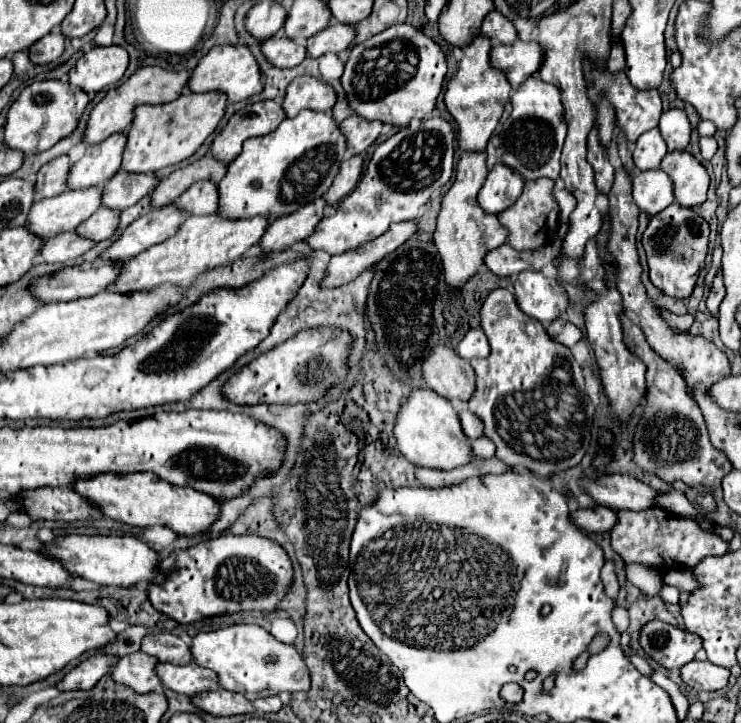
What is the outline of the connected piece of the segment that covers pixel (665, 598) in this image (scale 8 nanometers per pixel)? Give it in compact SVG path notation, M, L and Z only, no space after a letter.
M663 584L659 597L665 603L678 604L679 603L679 590L673 586Z

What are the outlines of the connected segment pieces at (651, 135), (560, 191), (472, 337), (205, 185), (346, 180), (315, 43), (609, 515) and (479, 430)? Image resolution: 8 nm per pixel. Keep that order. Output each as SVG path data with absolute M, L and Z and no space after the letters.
M651 129L637 139L635 149L633 149L633 161L641 171L657 169L665 153L667 153L667 145L661 139L659 129Z
M555 187L553 197L555 197L555 199L557 199L557 203L559 203L559 215L569 215L570 217L573 209L575 209L575 205L577 205L575 197L573 197L567 189L563 189L563 187Z
M471 329L463 339L461 343L457 345L457 353L465 359L465 361L471 361L475 357L487 357L491 353L491 347L489 347L489 341L483 333L483 329Z
M197 181L185 193L181 193L173 205L187 215L211 215L217 209L217 185L209 181Z
M361 155L345 159L343 165L341 165L341 169L339 169L339 173L337 173L337 177L335 177L335 181L333 181L333 185L331 185L331 189L323 195L325 203L329 207L333 207L345 195L349 195L353 191L353 187L357 185L361 173L363 173L363 157Z
M333 23L315 33L307 41L307 57L317 59L325 53L341 53L353 43L353 27L345 23Z
M591 507L591 509L577 509L571 513L571 521L587 531L587 533L605 533L611 531L617 523L617 513L609 507Z
M463 409L459 411L459 421L461 421L461 427L463 427L463 433L469 441L477 439L483 435L483 423L481 419L477 419L477 415L473 415L469 409Z

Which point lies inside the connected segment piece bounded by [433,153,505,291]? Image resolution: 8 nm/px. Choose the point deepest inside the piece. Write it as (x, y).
(464, 232)

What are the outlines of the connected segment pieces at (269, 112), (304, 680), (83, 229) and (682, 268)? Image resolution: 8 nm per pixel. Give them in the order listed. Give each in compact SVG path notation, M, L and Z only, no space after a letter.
M273 101L249 103L229 117L227 125L213 139L209 155L217 161L231 163L241 153L241 145L245 139L263 137L275 131L283 119L285 113L281 111L281 105Z
M231 625L225 629L197 633L191 639L193 663L213 669L219 677L219 687L243 693L249 701L259 695L269 697L281 691L309 691L309 671L305 669L299 653L293 645L277 641L269 631L259 625Z
M99 207L87 221L83 221L75 233L89 241L103 241L109 239L119 225L119 211L109 211L107 207Z
M673 203L651 217L641 243L647 255L651 283L669 297L687 299L693 293L693 285L709 251L709 223L693 209Z

